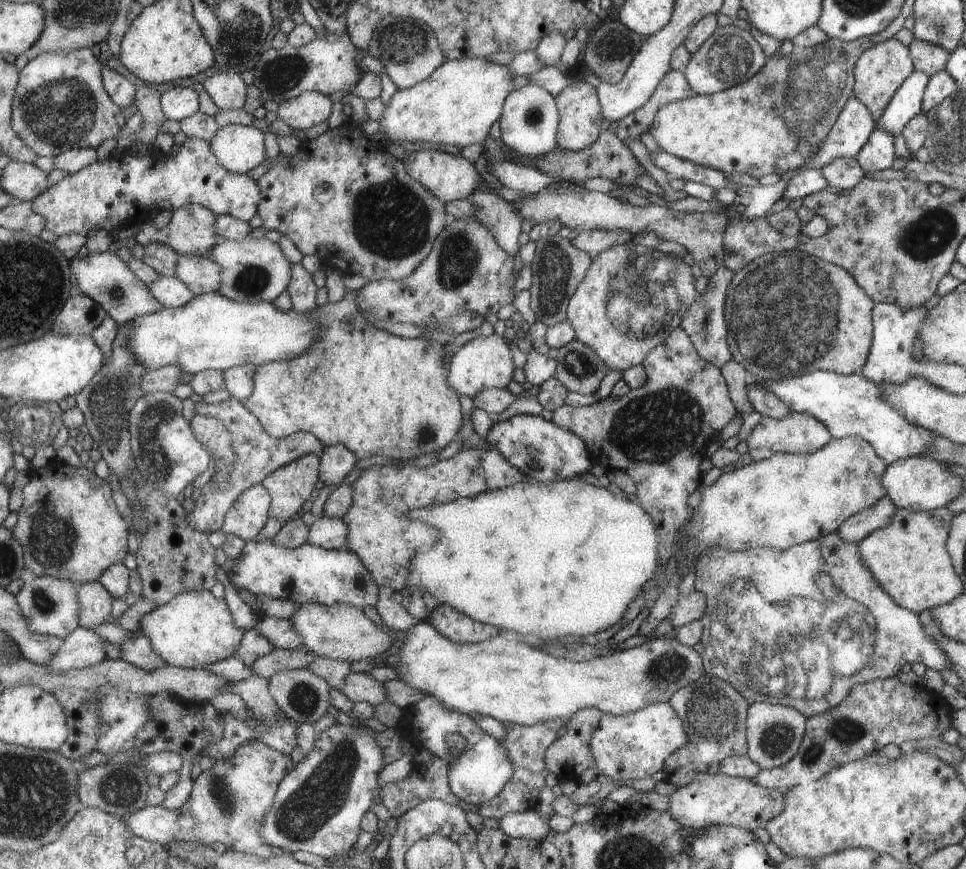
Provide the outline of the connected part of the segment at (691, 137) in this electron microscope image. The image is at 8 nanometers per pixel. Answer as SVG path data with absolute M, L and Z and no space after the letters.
M773 55L760 72L752 76L751 80L738 84L736 87L725 89L708 95L695 95L665 106L655 117L649 133L654 137L661 150L673 156L690 160L694 164L706 166L714 170L728 174L748 174L760 179L769 174L784 174L800 168L822 146L804 147L796 144L796 136L788 132L784 124L782 112L786 106L786 80L790 80L790 59L789 56Z

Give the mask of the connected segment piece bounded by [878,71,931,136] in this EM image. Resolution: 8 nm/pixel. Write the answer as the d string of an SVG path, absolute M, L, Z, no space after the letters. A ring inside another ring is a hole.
M913 71L888 104L884 115L878 118L878 126L892 136L903 134L904 128L923 111L923 97L930 81L927 73Z

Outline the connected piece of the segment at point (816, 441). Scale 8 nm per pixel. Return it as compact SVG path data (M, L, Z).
M791 411L782 420L762 417L752 434L746 440L746 447L749 447L749 454L753 461L762 461L776 455L777 453L801 453L813 454L822 447L827 447L833 440L830 430L822 422L816 420L808 413Z

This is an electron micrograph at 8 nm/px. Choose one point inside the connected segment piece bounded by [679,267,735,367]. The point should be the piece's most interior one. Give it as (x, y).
(705, 324)

